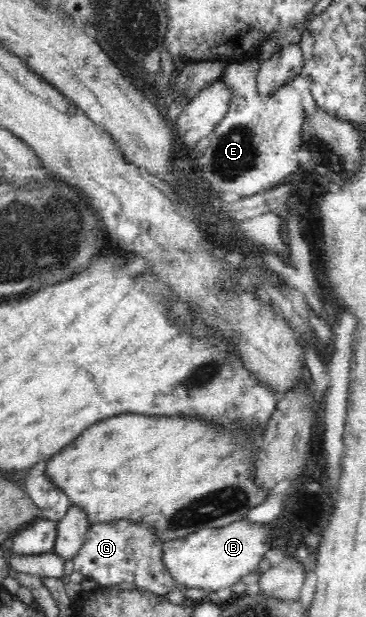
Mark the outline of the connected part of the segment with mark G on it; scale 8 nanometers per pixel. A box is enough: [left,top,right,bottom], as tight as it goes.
[74,519,187,595]

